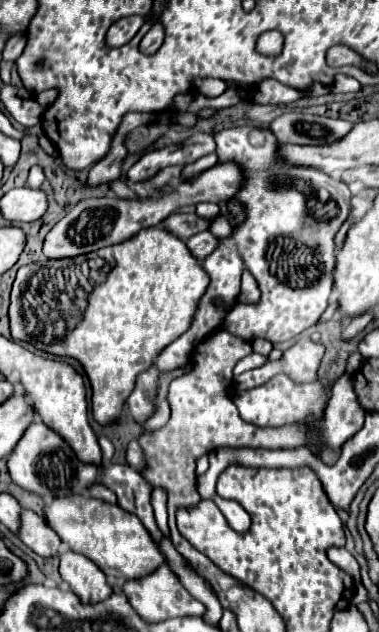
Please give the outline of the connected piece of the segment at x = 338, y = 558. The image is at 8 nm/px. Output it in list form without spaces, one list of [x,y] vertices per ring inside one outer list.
[[[329,548],[327,554],[329,554],[329,560],[335,562],[339,568],[343,568],[355,583],[361,582],[360,566],[345,548]]]

